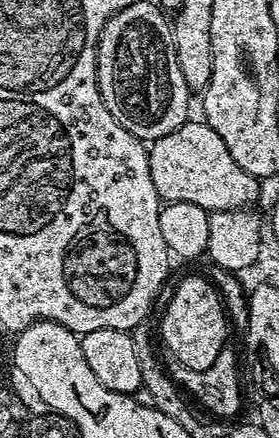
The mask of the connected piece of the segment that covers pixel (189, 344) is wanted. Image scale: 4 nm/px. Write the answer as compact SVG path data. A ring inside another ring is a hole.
M205 275L184 277L175 286L174 293L171 294L170 301L166 304L166 313L162 316L162 340L170 347L170 352L174 355L173 359L192 370L208 370L208 366L216 362L220 350L227 347L226 330L228 332L226 305L223 304L222 295L218 289Z

